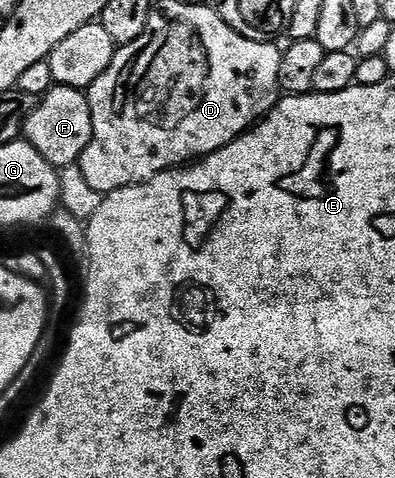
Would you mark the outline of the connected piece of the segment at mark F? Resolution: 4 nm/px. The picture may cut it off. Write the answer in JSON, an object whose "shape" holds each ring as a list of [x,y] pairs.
{"shape":[[[53,86],[46,95],[39,97],[36,108],[26,118],[22,136],[57,170],[77,163],[92,137],[92,115],[87,95],[79,88]]]}

